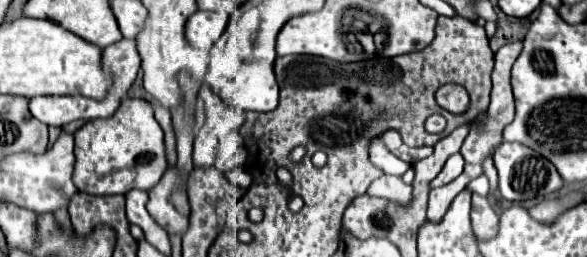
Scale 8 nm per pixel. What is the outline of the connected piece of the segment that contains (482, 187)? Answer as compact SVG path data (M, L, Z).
M481 175L481 177L477 177L475 181L471 181L471 183L467 185L467 189L473 191L473 193L479 193L479 195L483 195L483 197L487 197L487 193L489 193L489 181L487 181L485 175Z

